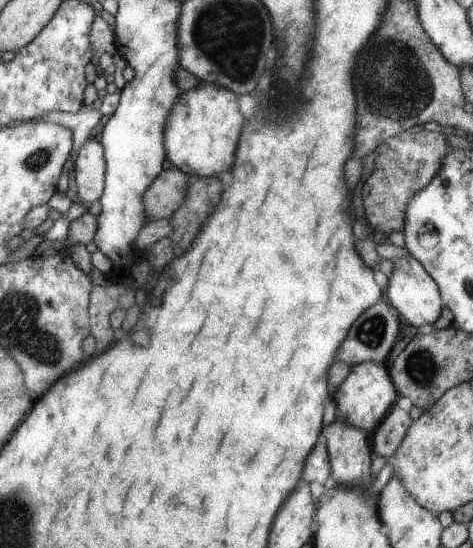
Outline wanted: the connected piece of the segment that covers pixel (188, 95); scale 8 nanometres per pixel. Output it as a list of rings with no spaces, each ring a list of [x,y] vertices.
[[[199,83],[196,88],[183,91],[165,125],[165,149],[170,166],[181,169],[189,177],[218,177],[230,171],[246,123],[238,107],[233,91],[214,84]]]

